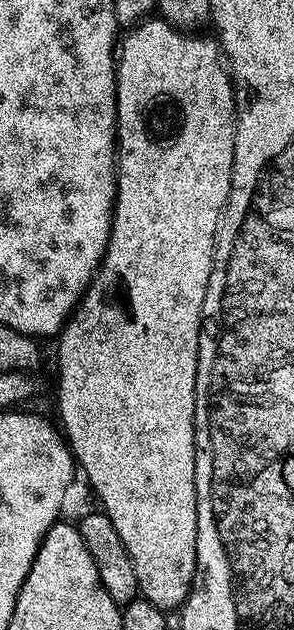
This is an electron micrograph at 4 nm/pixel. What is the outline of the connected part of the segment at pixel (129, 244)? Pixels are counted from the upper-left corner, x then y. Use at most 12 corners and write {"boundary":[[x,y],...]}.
{"boundary":[[217,39],[116,52],[114,217],[58,416],[141,599],[196,570],[202,307],[234,161]]}

